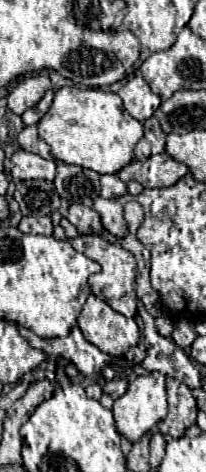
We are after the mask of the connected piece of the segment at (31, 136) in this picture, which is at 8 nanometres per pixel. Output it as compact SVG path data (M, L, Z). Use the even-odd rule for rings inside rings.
M25 126L19 136L17 136L17 142L19 146L25 150L25 152L33 152L33 154L39 154L41 158L51 158L51 152L49 152L49 146L39 138L37 134L37 126Z

